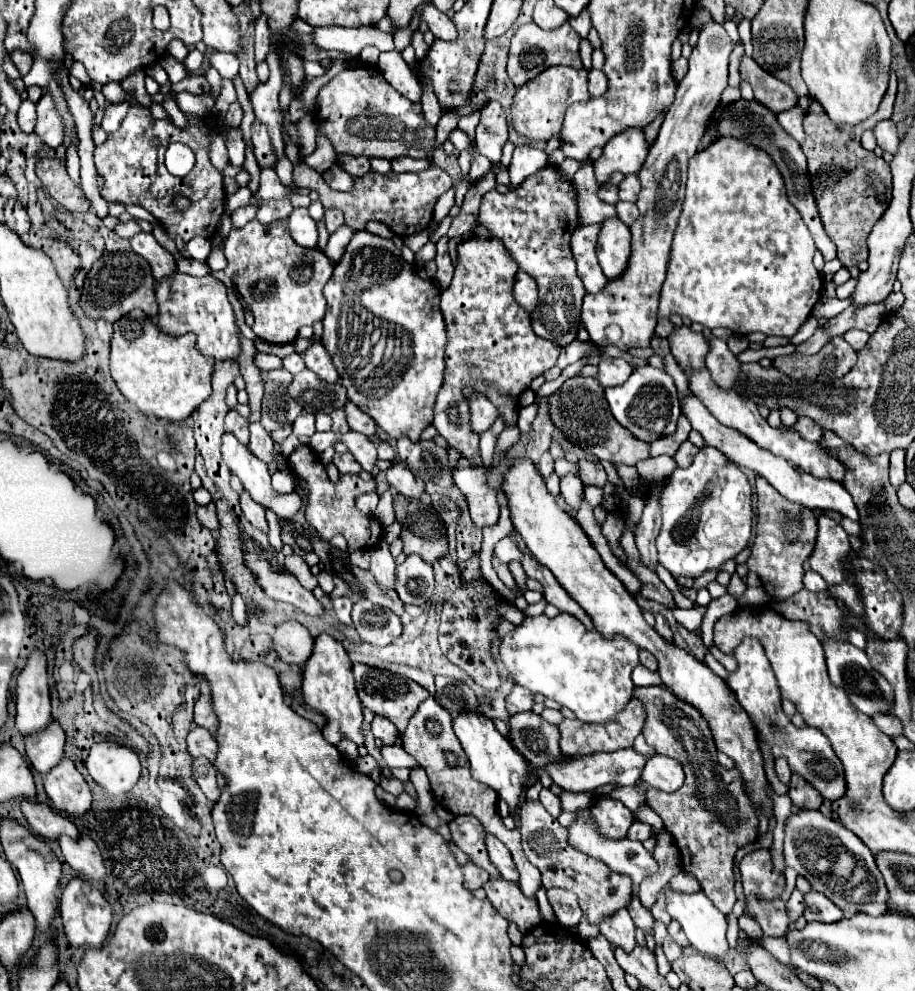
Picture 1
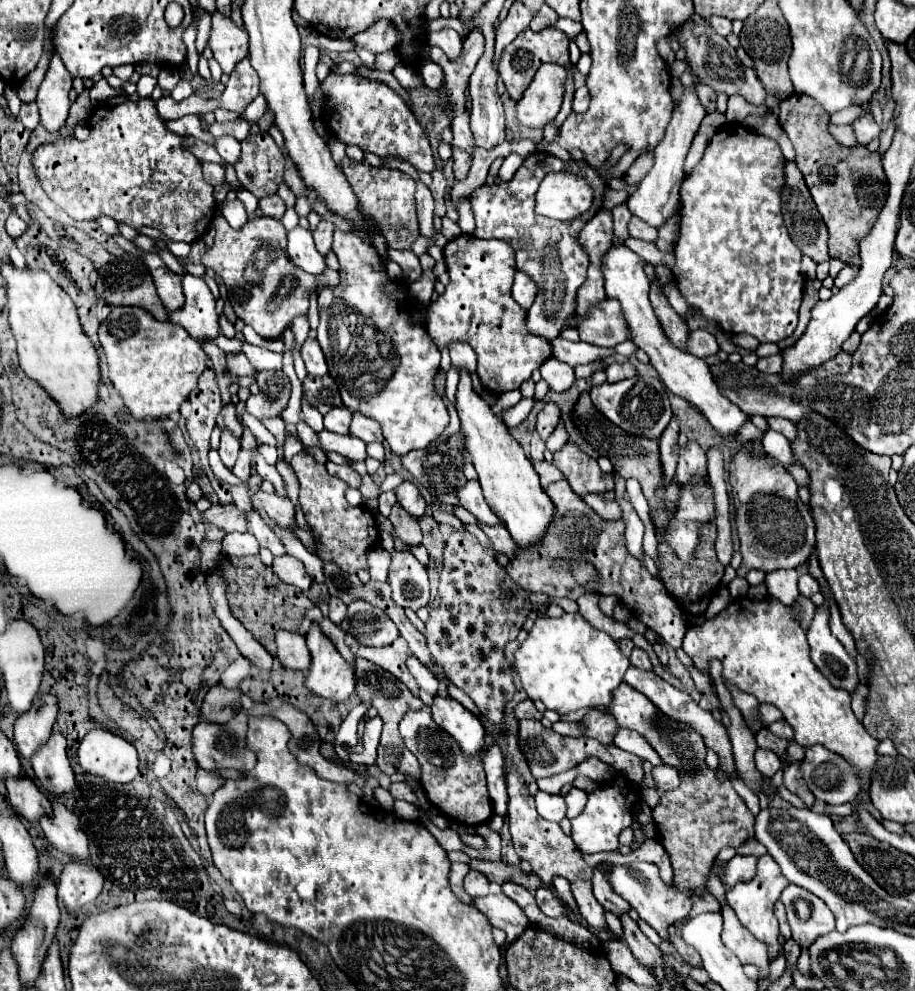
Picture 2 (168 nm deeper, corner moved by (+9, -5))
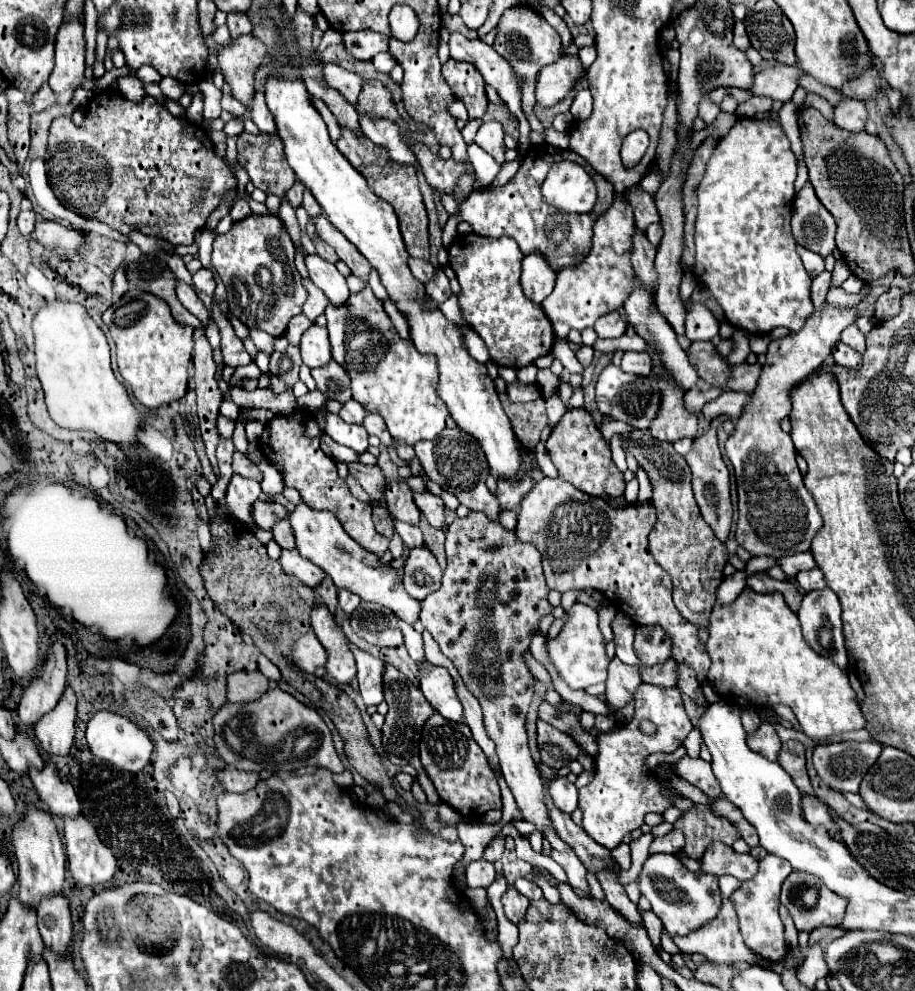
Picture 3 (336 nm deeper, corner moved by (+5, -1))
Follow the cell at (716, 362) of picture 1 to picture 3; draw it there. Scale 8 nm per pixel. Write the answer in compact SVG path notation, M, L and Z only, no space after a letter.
M689 305L687 307L687 337L691 341L711 341L719 333L719 321L713 313L703 305Z

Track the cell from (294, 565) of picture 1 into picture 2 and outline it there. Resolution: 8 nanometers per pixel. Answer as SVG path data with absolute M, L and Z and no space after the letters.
M283 555L283 557L275 557L273 561L273 573L287 585L293 585L301 591L307 591L313 583L313 579L307 575L303 563L291 555Z

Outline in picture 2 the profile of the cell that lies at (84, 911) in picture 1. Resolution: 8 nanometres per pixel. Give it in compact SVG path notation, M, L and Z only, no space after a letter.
M69 861L59 877L59 901L67 911L77 911L85 903L93 903L103 889L101 871L87 861Z

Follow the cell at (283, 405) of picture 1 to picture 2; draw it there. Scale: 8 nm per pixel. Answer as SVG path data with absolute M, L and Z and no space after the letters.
M265 371L257 373L257 385L261 393L251 395L247 403L247 411L257 419L263 417L279 417L287 407L291 381L283 371Z

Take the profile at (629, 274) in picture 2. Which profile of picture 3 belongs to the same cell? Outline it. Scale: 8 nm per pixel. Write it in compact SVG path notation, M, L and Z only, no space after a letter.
M635 275L631 277L631 285L633 285L633 289L631 289L627 301L623 303L623 311L625 311L627 321L635 327L635 333L637 333L645 343L653 345L653 347L661 353L663 365L671 371L673 379L675 379L685 391L687 391L687 389L693 389L695 383L697 383L701 377L699 377L697 369L691 365L691 361L689 361L689 353L687 353L685 349L681 349L681 345L677 343L675 331L669 327L667 319L657 311L657 307L653 305L653 297L651 297L651 293L645 289L645 285L643 285Z

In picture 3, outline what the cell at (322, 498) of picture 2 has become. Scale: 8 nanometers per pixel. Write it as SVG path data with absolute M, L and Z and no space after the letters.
M295 409L291 415L275 415L267 423L265 433L261 437L261 447L265 447L263 453L267 455L267 459L275 463L275 467L283 473L285 485L295 487L311 509L331 511L339 519L339 523L343 523L345 533L351 539L355 539L361 547L365 547L365 551L383 557L389 541L375 531L371 519L371 505L357 501L349 493L349 487L337 475L335 461L321 451L319 435L321 429L315 421L315 413L307 409Z

